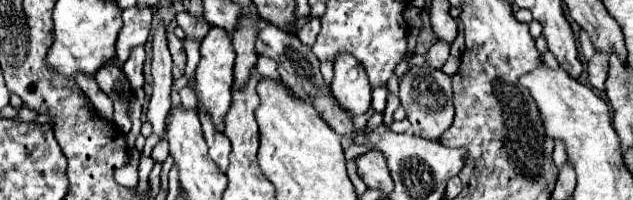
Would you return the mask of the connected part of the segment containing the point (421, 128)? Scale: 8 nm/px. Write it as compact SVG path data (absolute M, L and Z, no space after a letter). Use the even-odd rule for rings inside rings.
M414 66L410 68L402 82L400 82L400 92L402 108L408 114L408 120L412 124L412 130L416 136L424 138L440 138L452 124L454 118L454 106L452 106L452 86L450 86L450 76L446 76L442 70L430 68L430 66Z

